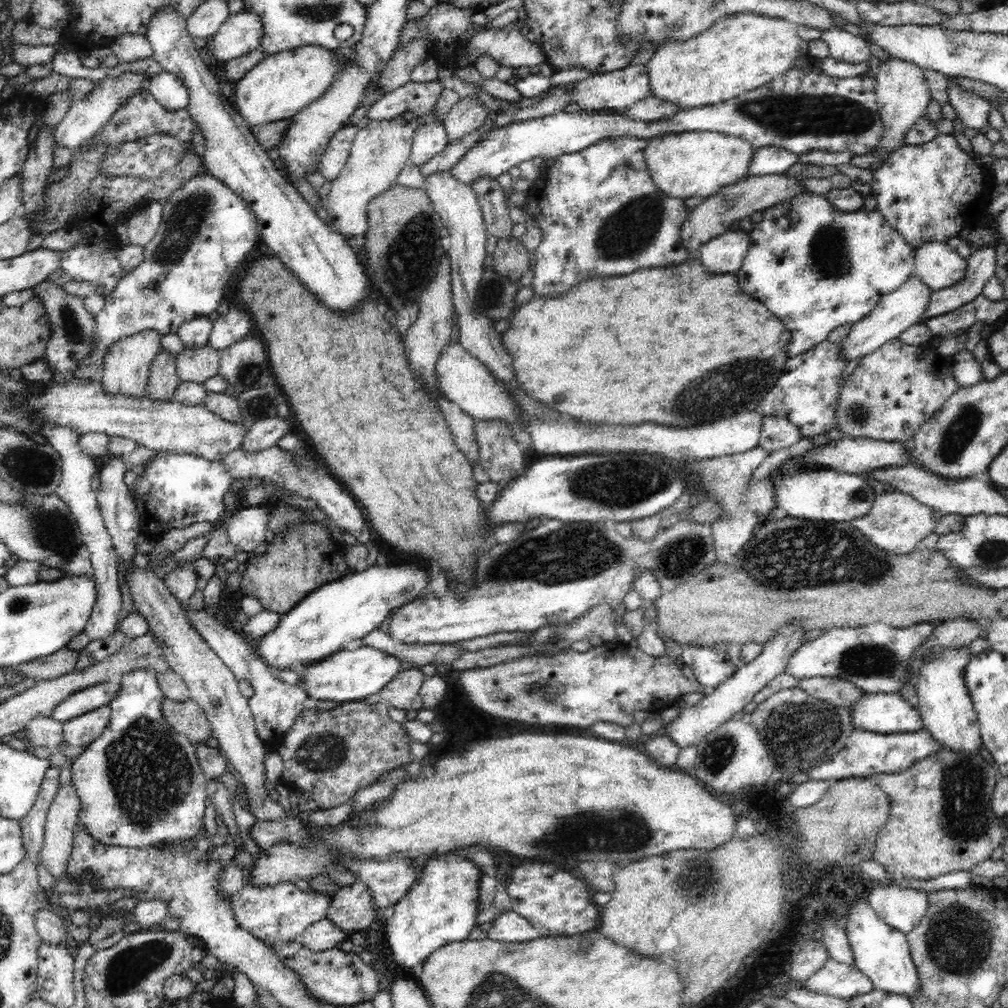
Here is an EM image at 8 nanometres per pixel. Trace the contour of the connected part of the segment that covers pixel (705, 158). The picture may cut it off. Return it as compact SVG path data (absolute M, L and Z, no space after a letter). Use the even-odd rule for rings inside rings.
M683 132L648 141L647 168L654 185L666 196L678 199L712 197L726 186L745 179L754 156L752 145L738 136L719 132Z

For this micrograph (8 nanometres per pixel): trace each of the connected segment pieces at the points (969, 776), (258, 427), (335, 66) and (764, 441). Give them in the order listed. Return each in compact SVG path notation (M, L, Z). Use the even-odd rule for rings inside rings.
M950 750L950 756L952 758L956 758L956 762L950 762L952 758L948 758L948 766L944 766L944 768L948 768L946 770L946 774L942 774L942 776L946 776L944 780L940 780L936 786L900 786L900 778L906 778L904 776L904 771L900 773L893 774L880 774L878 776L874 776L874 782L880 786L880 789L888 796L888 800L892 808L889 809L888 820L884 822L884 826L880 828L880 832L878 833L877 840L875 842L876 848L872 854L872 858L879 862L884 868L887 874L893 878L893 880L932 880L932 878L938 878L938 876L942 876L942 874L946 874L948 872L954 871L970 871L976 864L980 864L983 860L990 859L990 854L995 848L999 848L1000 841L1003 838L1003 829L1000 827L1000 820L998 816L992 810L992 803L989 800L992 798L992 792L994 792L994 788L996 788L997 782L1000 782L1002 775L1000 772L996 772L996 768L993 768L990 763L988 763L984 757L980 755L980 753L976 752L954 752Z
M276 415L249 423L249 429L239 449L244 452L260 452L276 446L279 440L290 432L288 422L290 422L288 418L284 419Z
M304 45L275 55L266 55L254 68L245 72L232 92L231 104L250 126L290 119L300 109L316 100L340 74L342 60L336 51Z
M764 414L758 446L769 453L798 443L802 433L789 420Z

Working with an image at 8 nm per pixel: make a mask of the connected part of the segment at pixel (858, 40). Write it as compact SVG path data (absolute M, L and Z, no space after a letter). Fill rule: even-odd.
M840 28L822 31L821 39L829 46L829 55L840 61L850 64L870 62L876 58L870 50L870 45L860 36L851 34Z

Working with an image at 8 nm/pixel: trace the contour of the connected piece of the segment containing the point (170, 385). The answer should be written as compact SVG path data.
M161 348L150 364L147 396L152 400L173 400L174 392L181 383L176 370L176 354Z

